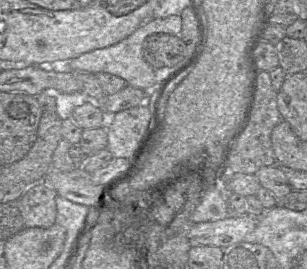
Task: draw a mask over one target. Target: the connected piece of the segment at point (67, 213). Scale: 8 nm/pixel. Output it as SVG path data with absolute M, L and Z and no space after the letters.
M61 196L56 198L57 215L55 224L66 230L63 246L64 253L69 253L71 246L76 246L88 226L86 217L90 208L73 203Z

